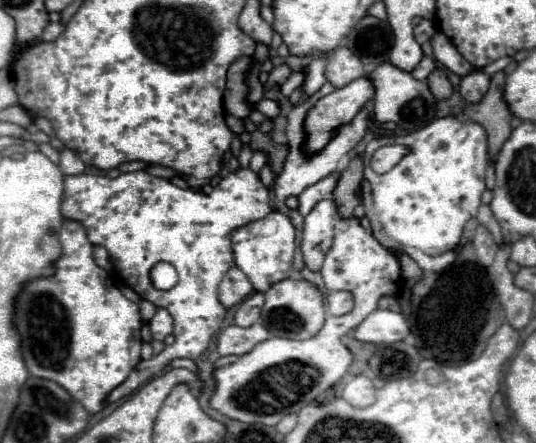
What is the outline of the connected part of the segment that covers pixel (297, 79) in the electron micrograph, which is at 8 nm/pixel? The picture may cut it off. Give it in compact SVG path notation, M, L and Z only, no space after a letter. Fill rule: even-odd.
M294 71L294 73L282 83L280 91L282 91L286 97L290 97L290 93L292 93L294 89L302 87L302 83L304 83L304 71Z

